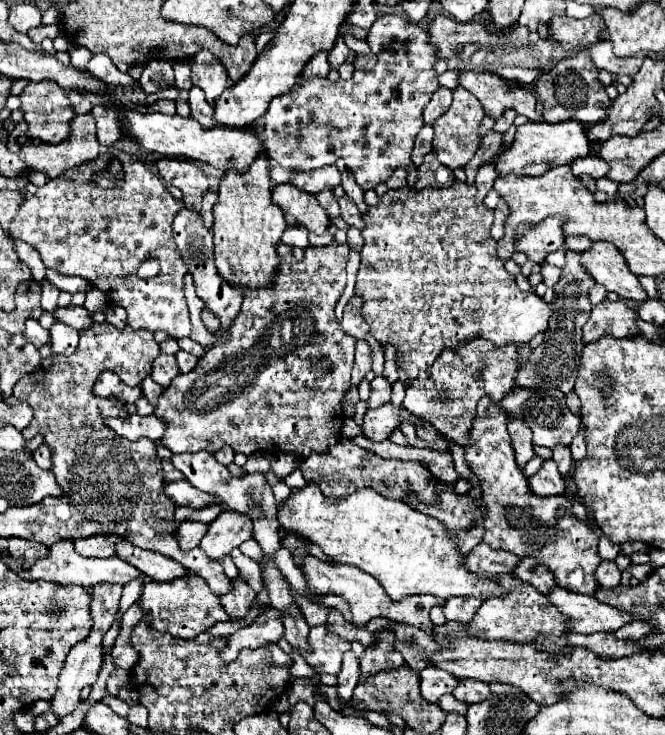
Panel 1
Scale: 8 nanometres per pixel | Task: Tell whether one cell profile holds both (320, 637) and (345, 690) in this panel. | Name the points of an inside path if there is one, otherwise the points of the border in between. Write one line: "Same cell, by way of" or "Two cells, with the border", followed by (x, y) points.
Two cells, with the border (337, 675), (340, 672), (340, 667), (342, 667), (343, 656), (352, 648), (352, 643)

